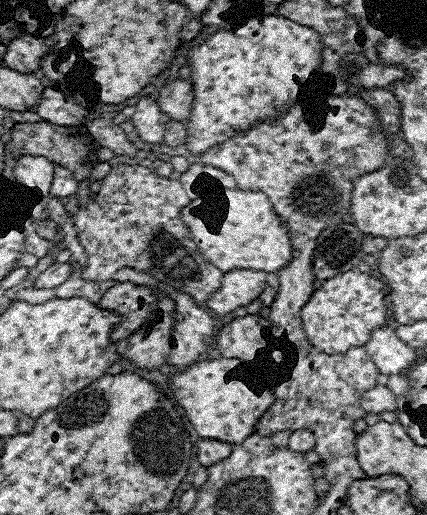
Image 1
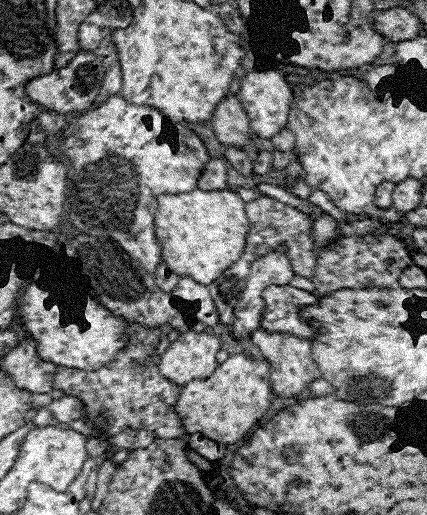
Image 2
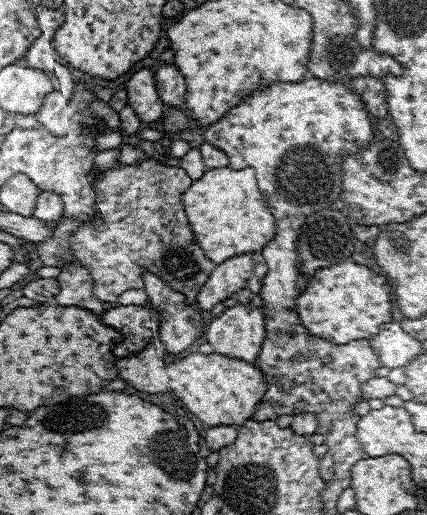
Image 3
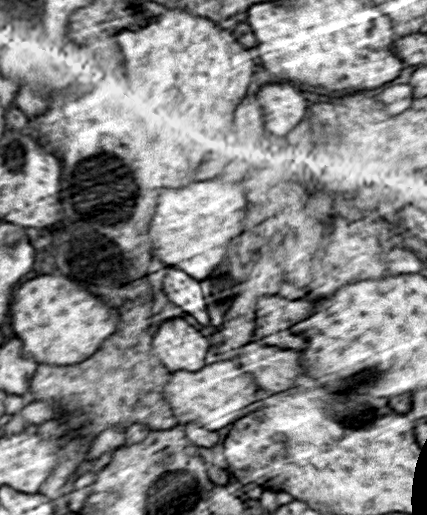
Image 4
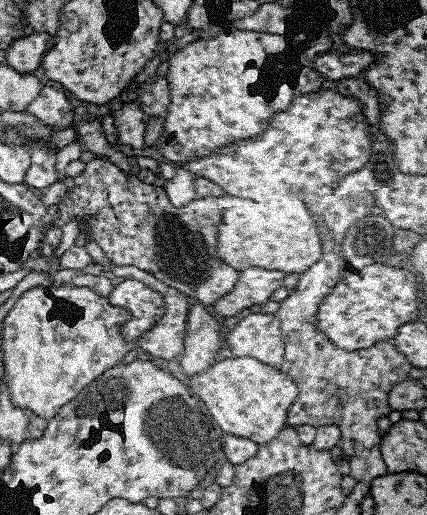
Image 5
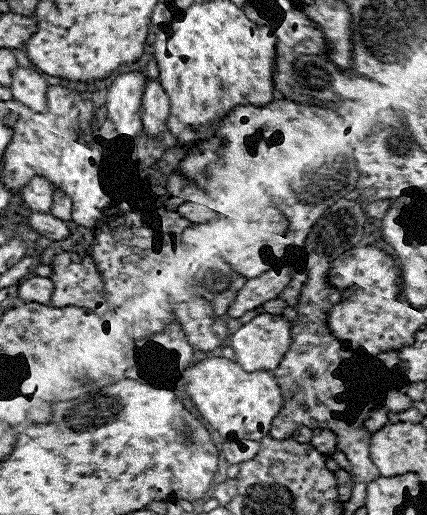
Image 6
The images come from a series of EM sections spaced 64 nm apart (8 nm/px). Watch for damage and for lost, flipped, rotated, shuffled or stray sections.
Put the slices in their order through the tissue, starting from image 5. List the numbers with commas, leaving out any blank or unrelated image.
5, 1, 3, 6, 4, 2

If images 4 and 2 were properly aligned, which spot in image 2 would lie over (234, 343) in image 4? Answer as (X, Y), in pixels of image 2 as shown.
(244, 334)

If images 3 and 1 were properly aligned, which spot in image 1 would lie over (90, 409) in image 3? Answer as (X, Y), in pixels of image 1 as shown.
(91, 404)

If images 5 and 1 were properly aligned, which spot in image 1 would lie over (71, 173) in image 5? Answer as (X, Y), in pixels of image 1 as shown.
(93, 175)

